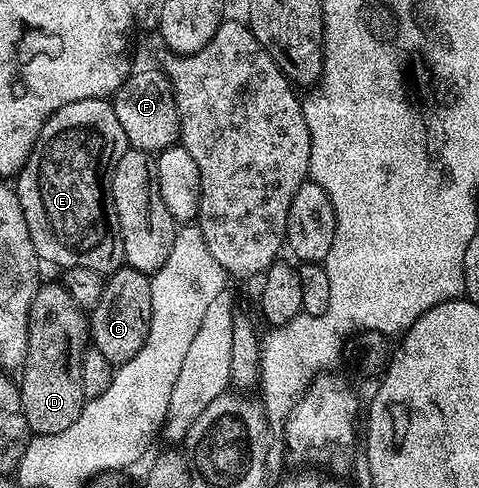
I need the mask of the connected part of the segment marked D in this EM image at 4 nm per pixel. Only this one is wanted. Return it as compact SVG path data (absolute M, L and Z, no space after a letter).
M43 283L30 307L28 350L18 384L26 426L33 435L60 434L60 430L68 430L68 426L80 418L88 399L80 386L80 362L87 347L87 313L72 302L61 283Z

